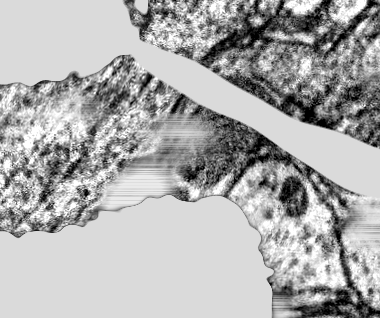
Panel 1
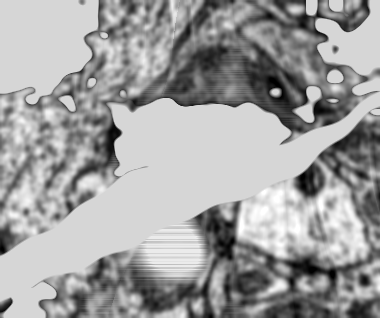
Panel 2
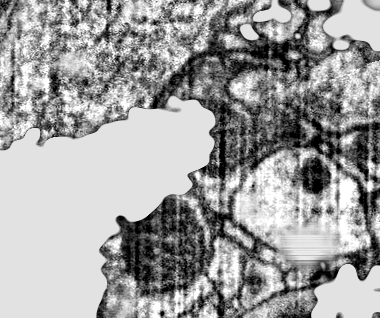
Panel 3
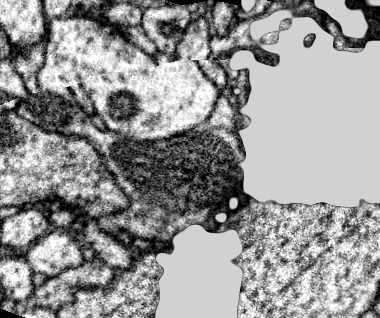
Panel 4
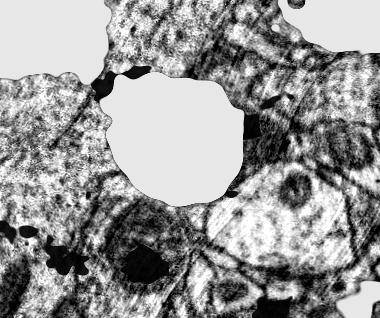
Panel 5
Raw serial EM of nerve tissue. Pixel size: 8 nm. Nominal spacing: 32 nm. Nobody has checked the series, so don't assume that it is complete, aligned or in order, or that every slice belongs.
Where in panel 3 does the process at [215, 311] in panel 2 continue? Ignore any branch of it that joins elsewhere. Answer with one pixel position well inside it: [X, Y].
[226, 270]

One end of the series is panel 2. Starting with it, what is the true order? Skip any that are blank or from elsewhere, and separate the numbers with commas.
2, 5, 4, 3, 1

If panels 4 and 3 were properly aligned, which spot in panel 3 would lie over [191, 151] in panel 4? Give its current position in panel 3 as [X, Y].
[232, 156]

